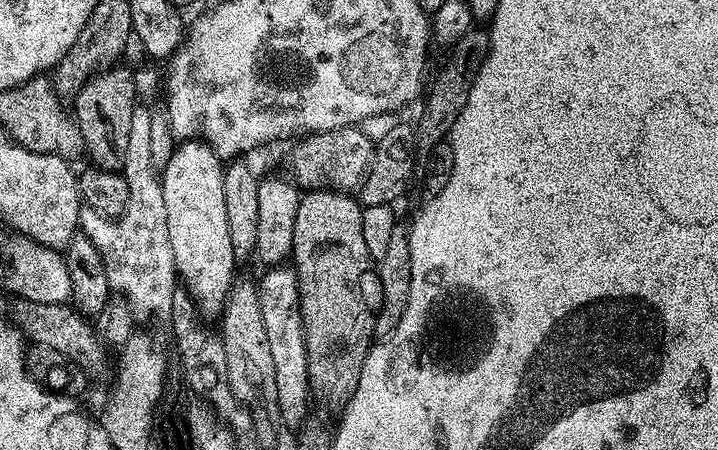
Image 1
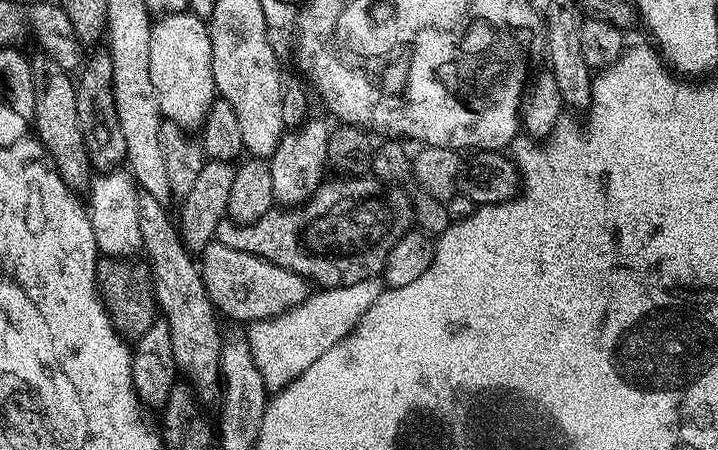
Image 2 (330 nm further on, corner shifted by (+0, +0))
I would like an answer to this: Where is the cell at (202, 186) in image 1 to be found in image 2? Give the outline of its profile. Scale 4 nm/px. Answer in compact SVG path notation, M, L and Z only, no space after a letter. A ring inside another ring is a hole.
M169 12L153 23L150 34L150 82L154 82L160 115L167 123L189 130L203 125L204 116L218 93L208 26L195 12Z

